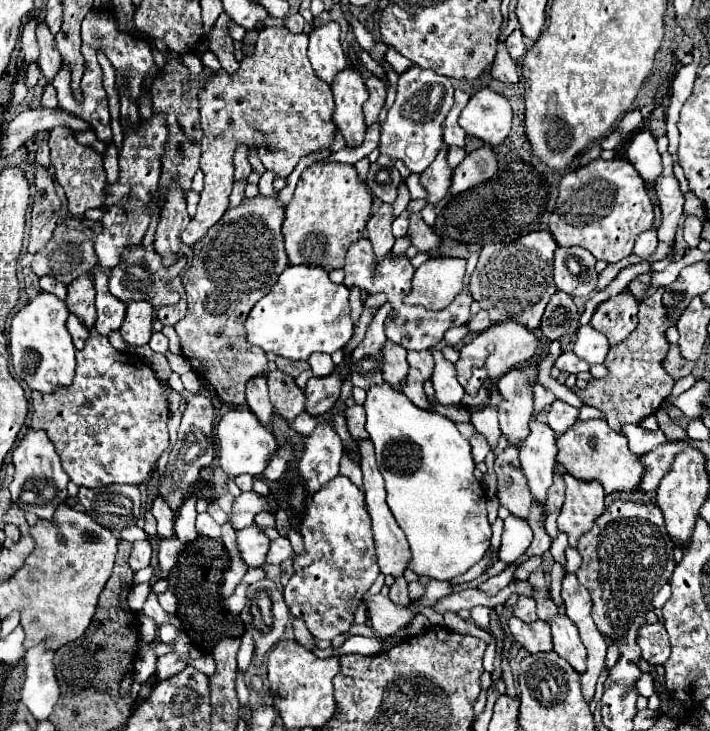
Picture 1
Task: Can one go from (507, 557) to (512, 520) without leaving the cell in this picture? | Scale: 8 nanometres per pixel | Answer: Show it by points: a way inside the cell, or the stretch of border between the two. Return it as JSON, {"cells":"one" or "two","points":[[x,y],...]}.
{"cells":"one","points":[[515,539]]}

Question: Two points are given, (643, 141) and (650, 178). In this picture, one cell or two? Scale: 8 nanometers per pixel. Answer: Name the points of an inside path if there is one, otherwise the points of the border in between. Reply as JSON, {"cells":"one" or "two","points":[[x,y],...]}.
{"cells":"one","points":[[643,160]]}

